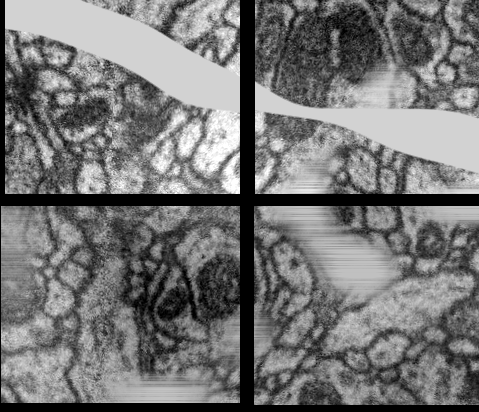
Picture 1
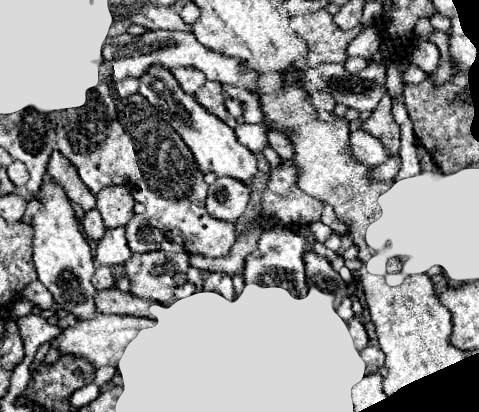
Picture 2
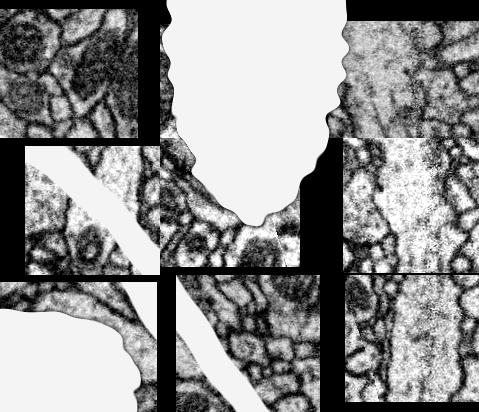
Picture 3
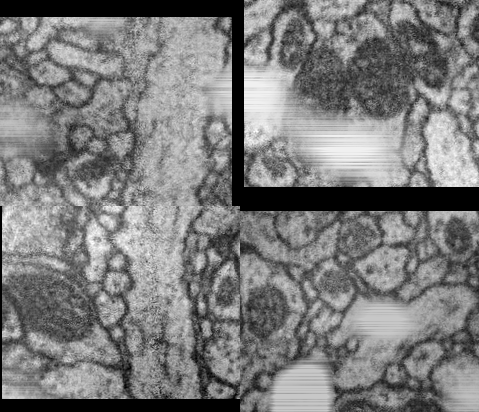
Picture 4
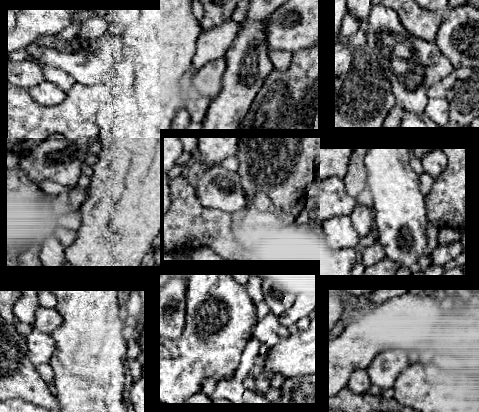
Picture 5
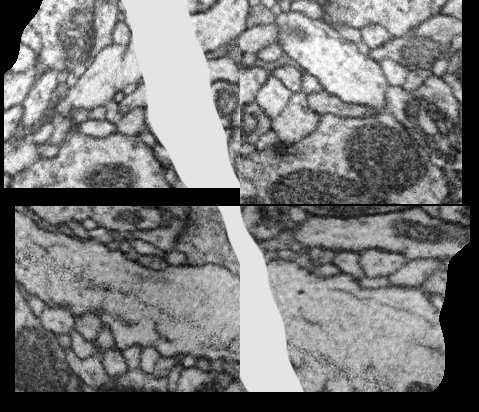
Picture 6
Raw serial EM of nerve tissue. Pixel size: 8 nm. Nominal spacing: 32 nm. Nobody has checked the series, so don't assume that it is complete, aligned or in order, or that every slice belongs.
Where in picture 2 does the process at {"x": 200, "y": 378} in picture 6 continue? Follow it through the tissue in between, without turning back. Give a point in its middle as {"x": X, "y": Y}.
{"x": 362, "y": 91}

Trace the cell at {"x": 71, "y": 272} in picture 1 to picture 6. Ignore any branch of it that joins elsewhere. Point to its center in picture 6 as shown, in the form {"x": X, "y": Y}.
{"x": 89, "y": 325}

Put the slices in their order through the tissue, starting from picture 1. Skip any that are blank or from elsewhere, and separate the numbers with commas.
1, 2, 3, 4, 5, 6

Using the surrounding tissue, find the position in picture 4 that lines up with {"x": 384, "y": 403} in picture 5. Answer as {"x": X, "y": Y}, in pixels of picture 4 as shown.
{"x": 420, "y": 395}

